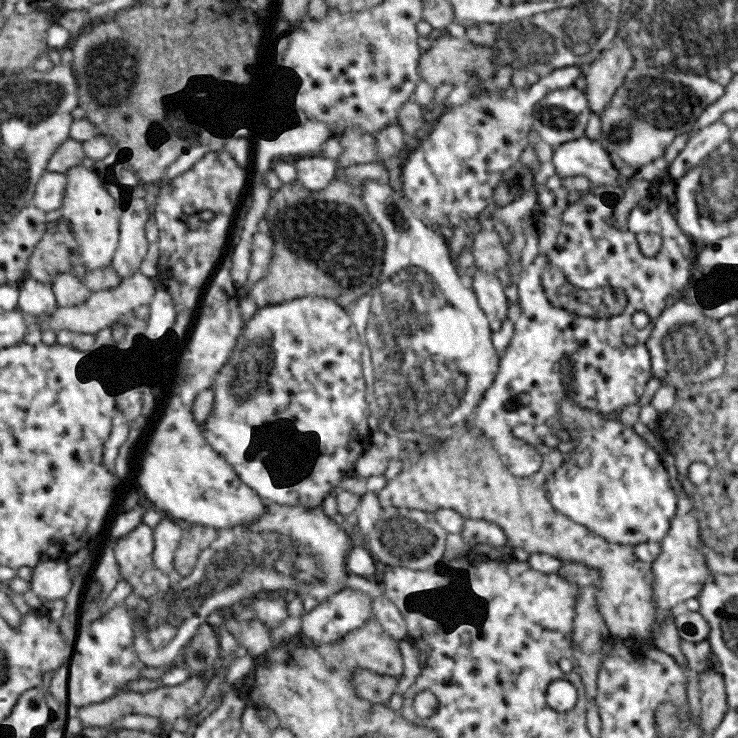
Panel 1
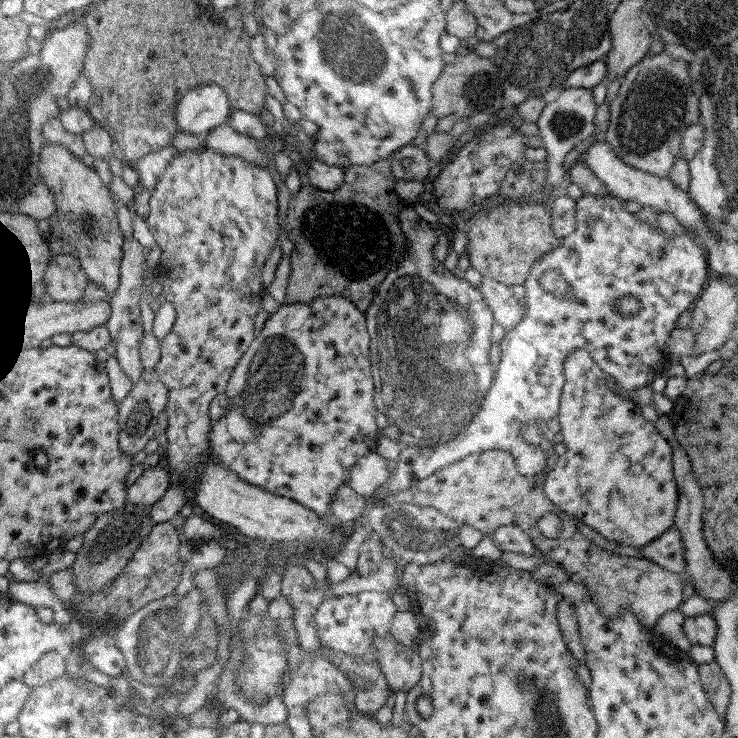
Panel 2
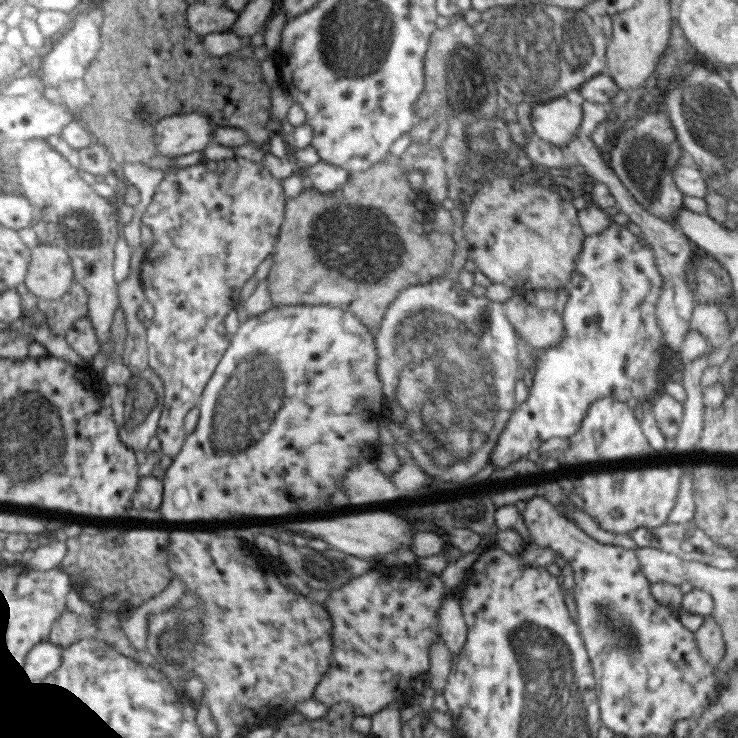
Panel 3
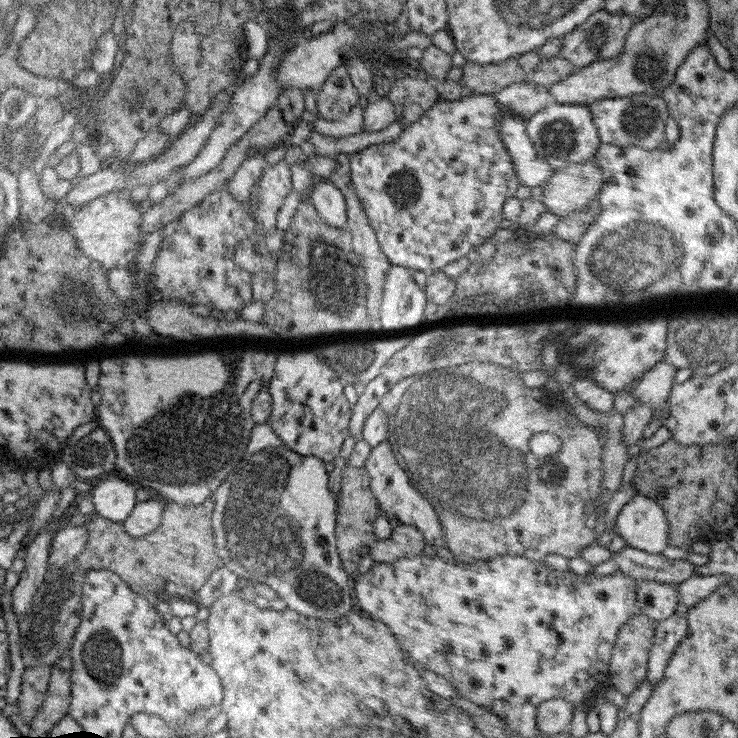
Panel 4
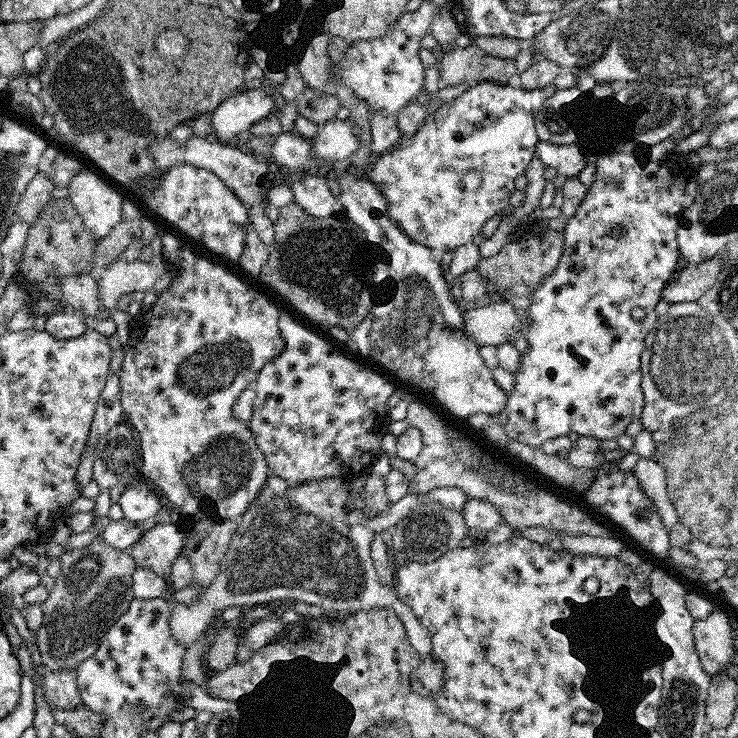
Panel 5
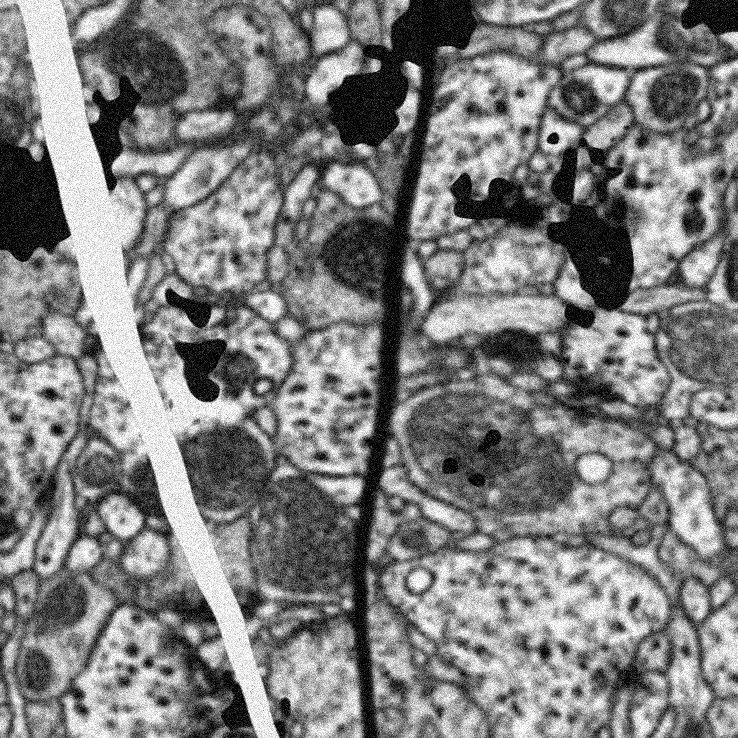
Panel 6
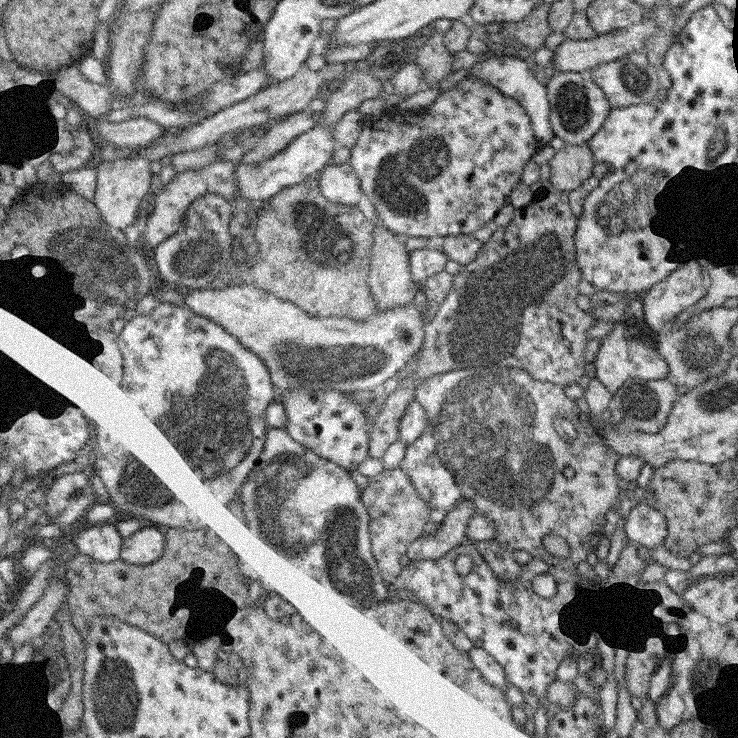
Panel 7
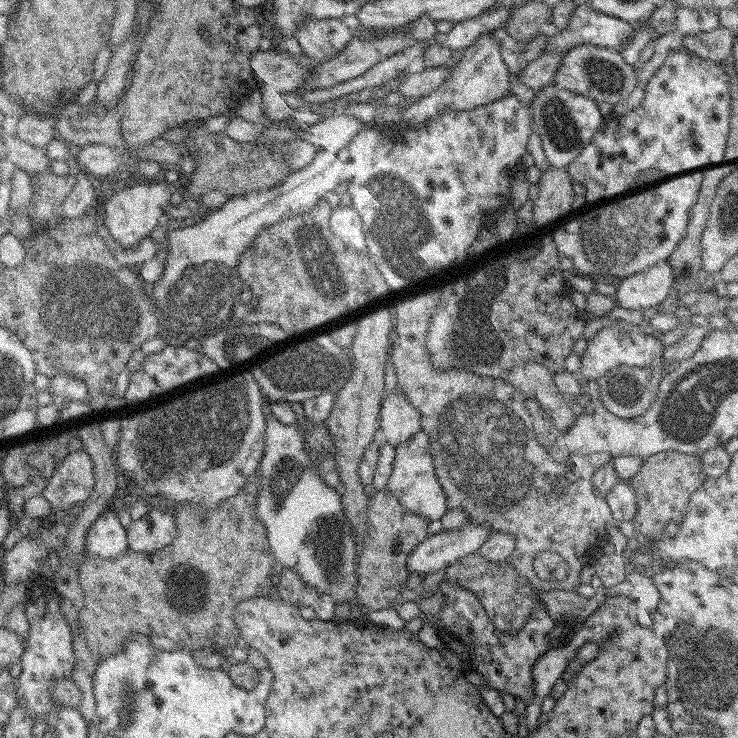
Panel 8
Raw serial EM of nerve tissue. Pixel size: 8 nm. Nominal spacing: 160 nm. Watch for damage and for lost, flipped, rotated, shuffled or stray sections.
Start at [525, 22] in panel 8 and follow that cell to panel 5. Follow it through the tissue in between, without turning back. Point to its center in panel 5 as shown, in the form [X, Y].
[466, 65]

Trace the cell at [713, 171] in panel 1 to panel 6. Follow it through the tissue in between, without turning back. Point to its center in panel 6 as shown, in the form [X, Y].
[698, 268]

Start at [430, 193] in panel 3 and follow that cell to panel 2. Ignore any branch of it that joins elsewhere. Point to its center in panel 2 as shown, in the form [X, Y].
[410, 164]

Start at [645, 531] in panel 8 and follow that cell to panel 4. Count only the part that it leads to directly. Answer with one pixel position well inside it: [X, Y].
[706, 493]

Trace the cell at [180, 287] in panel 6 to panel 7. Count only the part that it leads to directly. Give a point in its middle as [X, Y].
[329, 355]

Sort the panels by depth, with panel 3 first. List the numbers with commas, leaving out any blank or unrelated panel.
3, 2, 1, 5, 6, 4, 7, 8

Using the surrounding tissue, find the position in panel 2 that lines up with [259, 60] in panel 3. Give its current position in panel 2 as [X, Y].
[249, 42]

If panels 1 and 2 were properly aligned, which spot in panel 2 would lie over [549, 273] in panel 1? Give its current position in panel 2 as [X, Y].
[553, 273]

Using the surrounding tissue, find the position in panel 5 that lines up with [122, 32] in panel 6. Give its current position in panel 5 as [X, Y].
[77, 58]

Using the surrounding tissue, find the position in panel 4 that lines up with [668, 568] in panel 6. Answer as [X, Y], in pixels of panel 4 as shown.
[636, 579]

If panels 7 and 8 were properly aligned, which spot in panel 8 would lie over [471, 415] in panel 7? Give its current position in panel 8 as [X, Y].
[458, 430]

